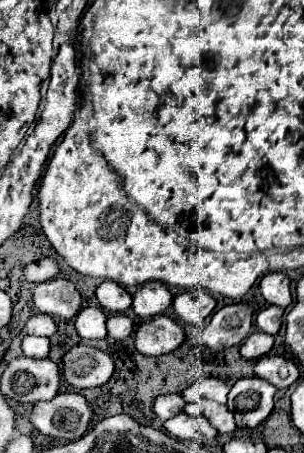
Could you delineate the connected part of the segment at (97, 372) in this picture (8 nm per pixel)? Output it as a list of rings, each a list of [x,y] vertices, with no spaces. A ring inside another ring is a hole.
[[[77,345],[63,355],[63,377],[75,389],[105,385],[113,375],[113,359],[95,347]]]

